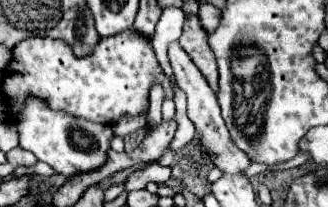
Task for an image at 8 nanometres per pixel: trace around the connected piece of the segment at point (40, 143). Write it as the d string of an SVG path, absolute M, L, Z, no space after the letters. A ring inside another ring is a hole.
M33 95L25 99L25 107L17 115L17 131L19 131L19 145L31 151L39 161L51 165L65 179L73 177L75 173L87 173L101 167L107 159L109 139L113 137L109 125L77 119L65 115L65 111L53 111L51 107L47 107L43 99L37 99Z

